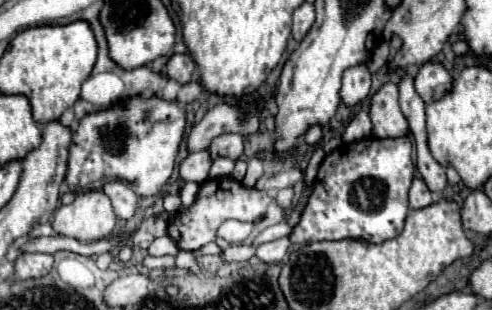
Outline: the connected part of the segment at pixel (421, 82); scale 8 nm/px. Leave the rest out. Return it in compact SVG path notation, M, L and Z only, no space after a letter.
M435 62L423 64L415 76L415 88L425 104L431 104L443 98L451 90L451 84L453 84L453 78L447 72L447 68Z

